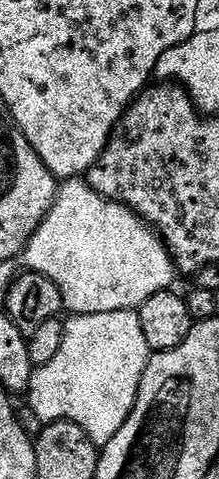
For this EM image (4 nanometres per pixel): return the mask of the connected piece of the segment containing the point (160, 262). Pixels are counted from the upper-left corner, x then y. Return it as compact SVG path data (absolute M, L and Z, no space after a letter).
M82 178L63 180L57 185L53 206L24 245L25 256L25 267L47 276L60 290L65 311L75 316L133 312L148 302L152 294L175 287L176 269L162 237L131 208L104 198Z

